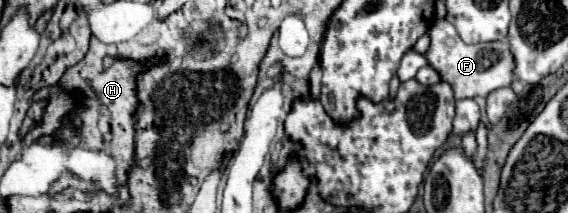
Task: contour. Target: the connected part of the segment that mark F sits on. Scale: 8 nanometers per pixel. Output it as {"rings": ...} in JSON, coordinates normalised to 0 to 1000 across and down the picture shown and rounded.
{"rings":[[[768,89],[761,108],[761,136],[754,146],[754,164],[757,164],[761,202],[757,202],[757,230],[750,239],[750,277],[768,333],[775,333],[778,380],[796,399],[803,465],[842,455],[842,446],[856,455],[873,418],[898,408],[901,380],[908,371],[908,333],[905,333],[908,296],[905,296],[901,230],[891,183],[824,211],[806,174],[799,117],[789,108],[785,89]]]}

